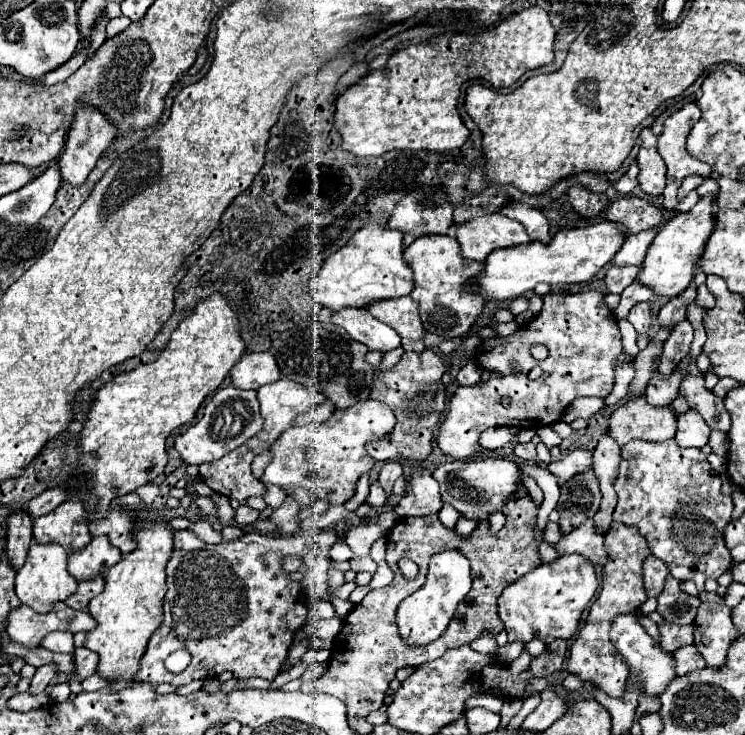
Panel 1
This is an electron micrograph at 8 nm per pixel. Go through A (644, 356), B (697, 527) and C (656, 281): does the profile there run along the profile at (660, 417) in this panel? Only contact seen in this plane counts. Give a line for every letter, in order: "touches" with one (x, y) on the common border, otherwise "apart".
A: touches (635, 396)
B: touches (647, 440)
C: apart

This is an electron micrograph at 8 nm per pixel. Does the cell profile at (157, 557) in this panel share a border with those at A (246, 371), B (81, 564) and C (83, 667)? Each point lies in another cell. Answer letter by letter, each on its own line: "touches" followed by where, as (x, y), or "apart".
A: apart
B: touches (113, 564)
C: touches (96, 654)

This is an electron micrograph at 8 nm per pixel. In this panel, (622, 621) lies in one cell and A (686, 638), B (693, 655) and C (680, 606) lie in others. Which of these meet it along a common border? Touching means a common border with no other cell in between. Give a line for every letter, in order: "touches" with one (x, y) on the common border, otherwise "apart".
A: touches (664, 648)
B: touches (675, 663)
C: apart

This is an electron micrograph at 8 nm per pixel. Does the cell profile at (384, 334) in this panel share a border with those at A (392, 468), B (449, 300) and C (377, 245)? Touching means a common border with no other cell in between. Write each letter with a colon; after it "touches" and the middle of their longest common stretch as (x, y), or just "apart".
A: apart
B: apart
C: touches (349, 307)

